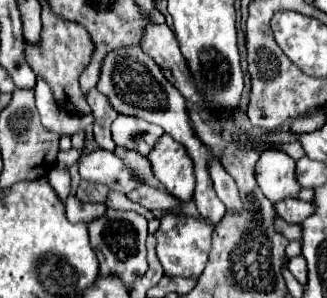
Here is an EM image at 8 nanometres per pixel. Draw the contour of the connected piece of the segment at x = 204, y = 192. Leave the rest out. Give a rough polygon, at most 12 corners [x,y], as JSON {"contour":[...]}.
{"contour":[[142,46],[108,52],[96,88],[118,114],[160,126],[190,154],[194,202],[214,224],[226,206],[208,174],[186,98]]}

